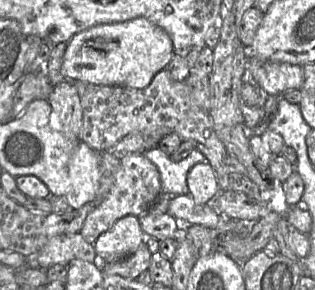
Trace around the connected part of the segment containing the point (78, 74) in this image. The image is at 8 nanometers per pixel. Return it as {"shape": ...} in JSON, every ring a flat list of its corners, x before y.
{"shape":[[146,18,101,24,75,34,67,43,61,74,70,81,94,85,143,89,160,71,166,70,175,54,168,33]]}

